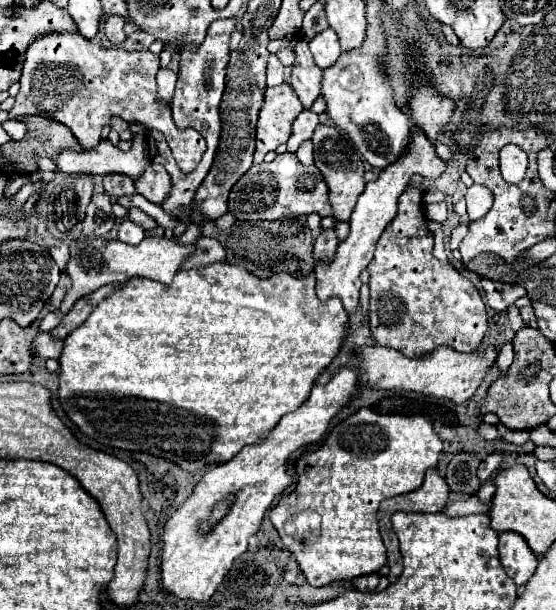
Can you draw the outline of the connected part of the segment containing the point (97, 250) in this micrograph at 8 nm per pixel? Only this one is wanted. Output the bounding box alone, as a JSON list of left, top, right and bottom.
[60,236,198,314]

